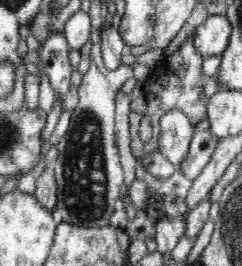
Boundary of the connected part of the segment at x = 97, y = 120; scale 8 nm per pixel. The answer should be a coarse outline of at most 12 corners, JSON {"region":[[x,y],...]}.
{"region":[[100,43],[57,144],[59,221],[109,225],[124,183]]}

